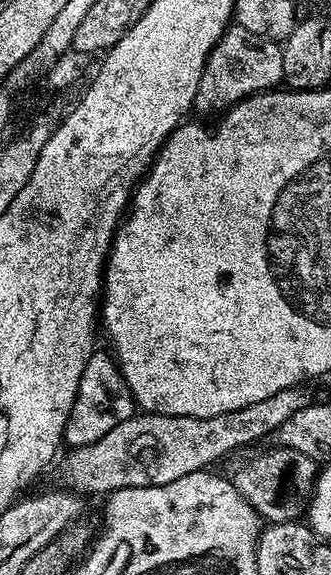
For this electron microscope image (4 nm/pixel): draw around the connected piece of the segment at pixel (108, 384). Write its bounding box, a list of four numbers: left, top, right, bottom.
[63,353,135,448]

